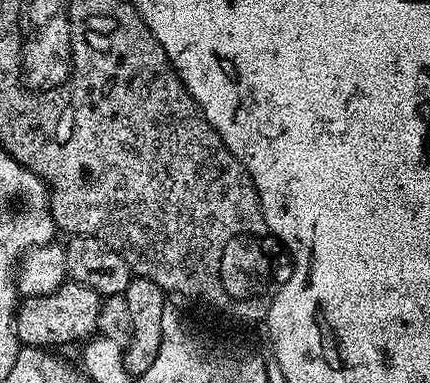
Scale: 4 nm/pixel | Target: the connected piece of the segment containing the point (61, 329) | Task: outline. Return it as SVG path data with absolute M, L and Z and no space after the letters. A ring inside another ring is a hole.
M71 279L50 295L27 298L16 311L16 334L20 336L21 346L55 347L71 341L87 342L97 332L101 304L101 294Z

